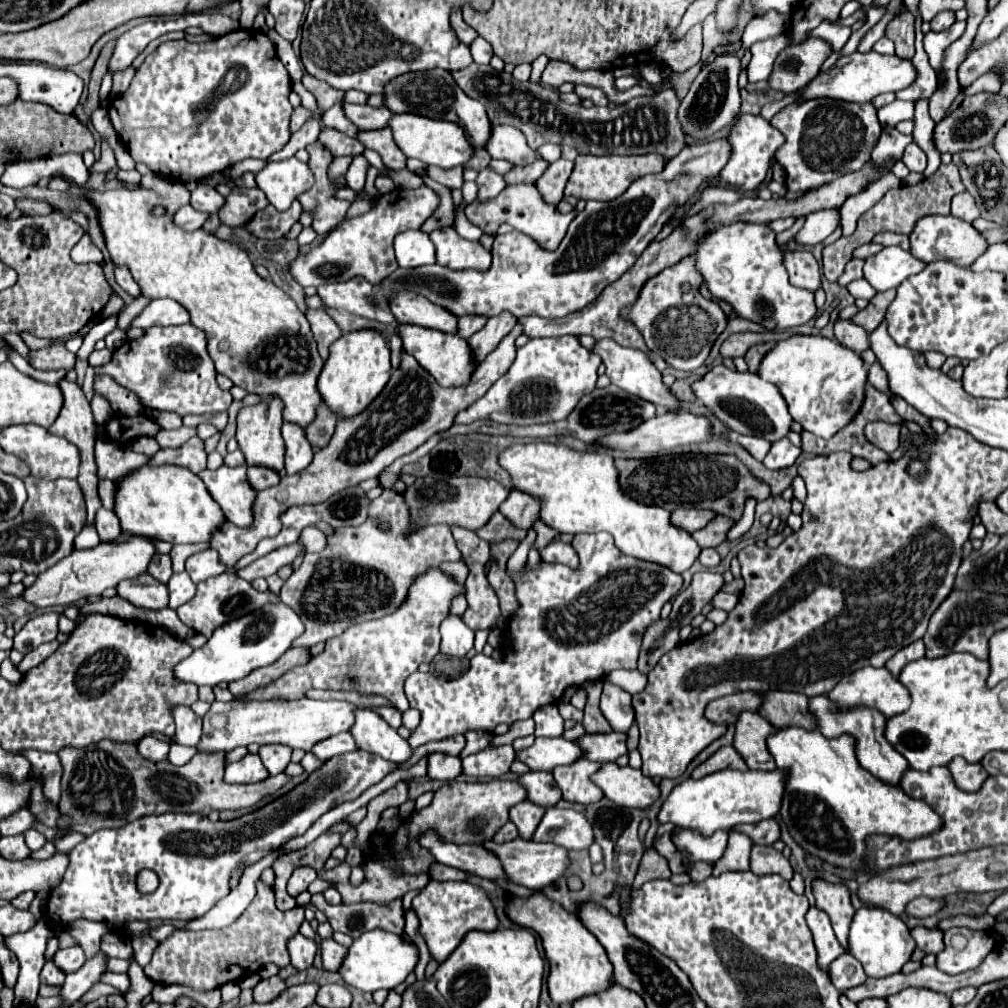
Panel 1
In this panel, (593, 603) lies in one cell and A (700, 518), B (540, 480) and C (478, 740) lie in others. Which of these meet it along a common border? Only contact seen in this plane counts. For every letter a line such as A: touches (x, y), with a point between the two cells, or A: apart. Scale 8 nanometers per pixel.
A: apart
B: touches (628, 554)
C: touches (479, 730)

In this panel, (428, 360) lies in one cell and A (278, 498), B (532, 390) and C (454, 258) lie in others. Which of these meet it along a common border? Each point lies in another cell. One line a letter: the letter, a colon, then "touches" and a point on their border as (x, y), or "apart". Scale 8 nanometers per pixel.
A: touches (433, 376)
B: apart
C: apart

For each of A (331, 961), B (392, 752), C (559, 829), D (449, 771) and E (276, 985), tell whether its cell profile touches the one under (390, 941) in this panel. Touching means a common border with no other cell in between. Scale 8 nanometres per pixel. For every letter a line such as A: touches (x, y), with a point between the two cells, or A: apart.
A: touches (343, 959)
B: apart
C: apart
D: apart
E: apart

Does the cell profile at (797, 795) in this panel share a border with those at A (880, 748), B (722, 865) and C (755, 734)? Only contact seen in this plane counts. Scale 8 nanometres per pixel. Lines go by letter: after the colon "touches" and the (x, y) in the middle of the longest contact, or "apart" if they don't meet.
A: touches (856, 756)
B: apart
C: touches (768, 750)

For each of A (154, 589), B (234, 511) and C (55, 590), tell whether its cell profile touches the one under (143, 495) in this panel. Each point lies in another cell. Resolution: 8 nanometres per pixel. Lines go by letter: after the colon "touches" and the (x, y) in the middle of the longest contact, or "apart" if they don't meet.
A: apart
B: touches (211, 496)
C: touches (139, 535)

